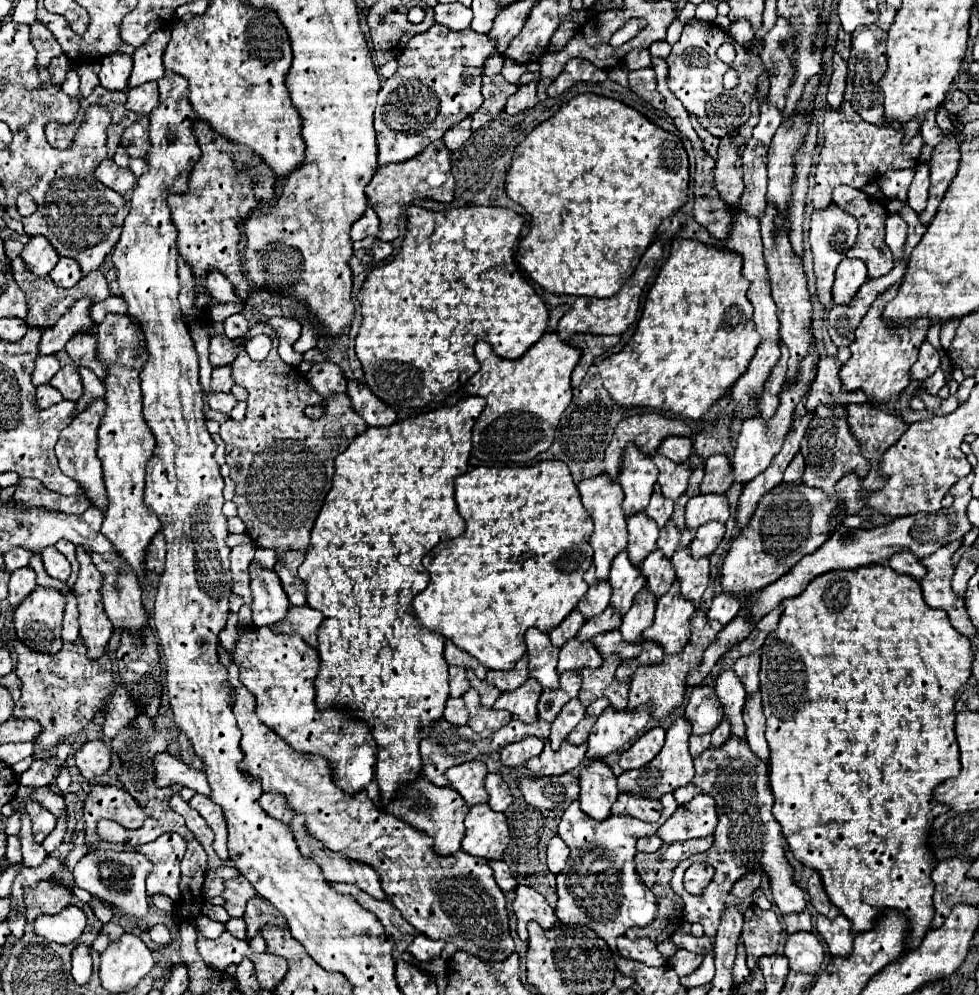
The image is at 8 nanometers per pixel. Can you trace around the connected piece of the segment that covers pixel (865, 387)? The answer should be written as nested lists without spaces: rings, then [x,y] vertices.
[[[899,282],[893,284],[889,290],[885,290],[883,294],[879,294],[879,298],[873,302],[869,312],[861,320],[859,328],[855,330],[853,344],[849,346],[853,356],[849,358],[847,364],[841,366],[841,372],[839,372],[845,392],[863,390],[869,396],[869,400],[877,404],[883,404],[889,398],[897,398],[899,392],[909,386],[911,382],[909,368],[913,366],[919,346],[927,338],[927,330],[931,326],[929,318],[919,318],[919,322],[917,320],[905,322],[901,326],[891,326],[883,320],[883,308],[889,300],[895,298],[897,290],[899,290]]]

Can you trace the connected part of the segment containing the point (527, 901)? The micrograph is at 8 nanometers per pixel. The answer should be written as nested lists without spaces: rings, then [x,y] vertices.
[[[519,886],[515,890],[515,900],[513,900],[513,910],[517,916],[517,936],[527,942],[529,934],[527,934],[527,922],[535,920],[543,926],[543,930],[551,930],[551,926],[555,926],[557,918],[553,908],[547,904],[547,900],[531,890],[529,886]]]

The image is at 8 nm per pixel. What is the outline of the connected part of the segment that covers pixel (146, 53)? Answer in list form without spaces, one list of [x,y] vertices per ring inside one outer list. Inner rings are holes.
[[[161,28],[157,32],[153,32],[141,48],[135,50],[135,54],[133,54],[135,66],[133,66],[133,72],[129,78],[129,88],[163,78],[163,74],[165,74],[163,52],[169,44],[169,38],[171,38],[171,30]]]

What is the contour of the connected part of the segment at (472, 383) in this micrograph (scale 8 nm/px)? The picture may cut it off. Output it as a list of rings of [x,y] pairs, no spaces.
[[[547,332],[519,360],[499,358],[491,344],[481,340],[475,344],[475,358],[479,370],[467,380],[465,396],[485,398],[487,408],[473,426],[473,456],[495,466],[533,460],[551,446],[555,428],[571,402],[571,372],[581,358],[579,350],[567,346],[555,332]]]

